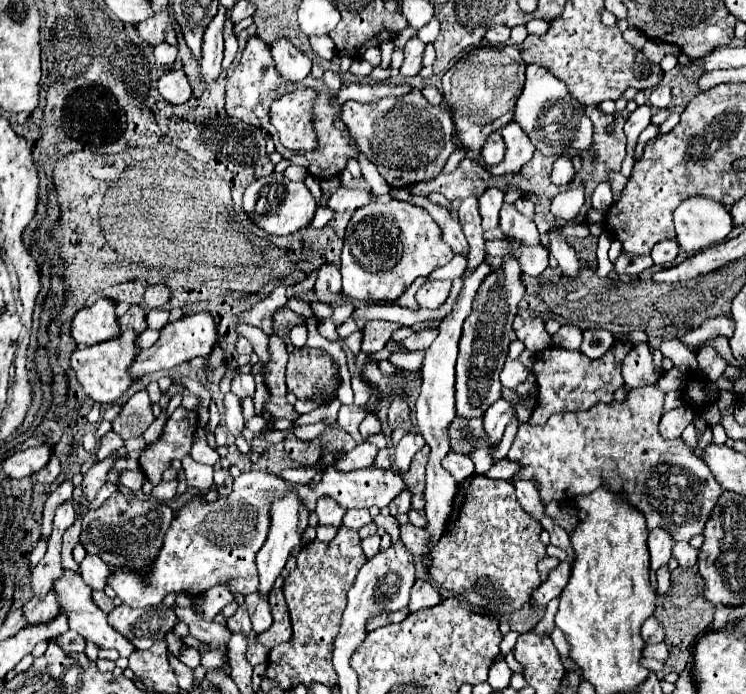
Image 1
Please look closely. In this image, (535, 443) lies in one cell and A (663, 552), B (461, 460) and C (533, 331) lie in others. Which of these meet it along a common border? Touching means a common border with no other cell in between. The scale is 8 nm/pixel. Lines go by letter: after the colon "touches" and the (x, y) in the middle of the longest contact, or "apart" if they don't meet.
A: touches (665, 530)
B: apart
C: apart

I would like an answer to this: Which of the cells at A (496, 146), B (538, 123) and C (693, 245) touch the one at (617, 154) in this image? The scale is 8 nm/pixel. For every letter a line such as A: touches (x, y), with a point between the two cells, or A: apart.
A: apart
B: touches (589, 118)
C: apart

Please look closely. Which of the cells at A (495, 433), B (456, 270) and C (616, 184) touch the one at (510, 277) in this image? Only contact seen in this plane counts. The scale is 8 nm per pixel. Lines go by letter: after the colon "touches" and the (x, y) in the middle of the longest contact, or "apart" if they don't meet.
A: touches (490, 406)
B: apart
C: apart

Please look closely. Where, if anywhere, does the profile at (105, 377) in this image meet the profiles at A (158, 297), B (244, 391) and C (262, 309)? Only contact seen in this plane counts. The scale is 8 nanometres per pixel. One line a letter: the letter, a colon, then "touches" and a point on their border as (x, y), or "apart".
A: apart
B: apart
C: apart

